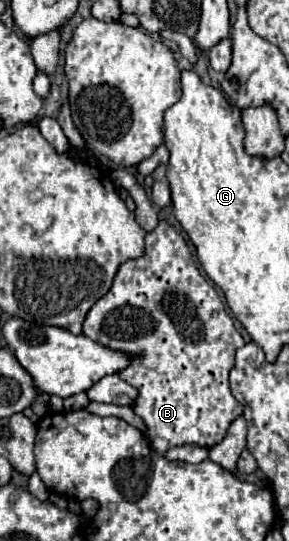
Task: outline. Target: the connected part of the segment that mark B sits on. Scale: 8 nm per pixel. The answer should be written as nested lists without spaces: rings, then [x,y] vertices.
[[[160,220],[158,226],[146,234],[144,238],[144,254],[136,260],[126,260],[124,264],[120,264],[116,276],[114,276],[114,282],[110,286],[110,290],[90,308],[90,312],[86,314],[86,320],[84,320],[84,326],[82,326],[82,334],[92,338],[94,342],[110,348],[110,350],[118,350],[118,352],[124,352],[130,356],[130,364],[118,372],[118,376],[122,380],[126,380],[130,386],[134,386],[138,390],[138,398],[134,400],[132,404],[132,410],[136,416],[142,418],[142,422],[146,424],[148,428],[148,438],[150,438],[150,444],[152,444],[152,450],[160,456],[164,456],[166,450],[174,448],[174,446],[182,446],[182,444],[194,444],[194,446],[202,446],[202,448],[212,448],[214,444],[218,444],[224,436],[226,436],[226,430],[228,426],[232,424],[234,418],[238,418],[242,414],[242,404],[232,396],[230,392],[230,386],[228,386],[228,372],[230,368],[234,366],[234,352],[238,346],[244,346],[244,338],[242,334],[236,330],[232,318],[228,316],[226,308],[224,308],[224,302],[220,300],[214,284],[204,278],[184,242],[184,238],[176,232],[176,228],[172,224],[168,224],[166,220]]]

